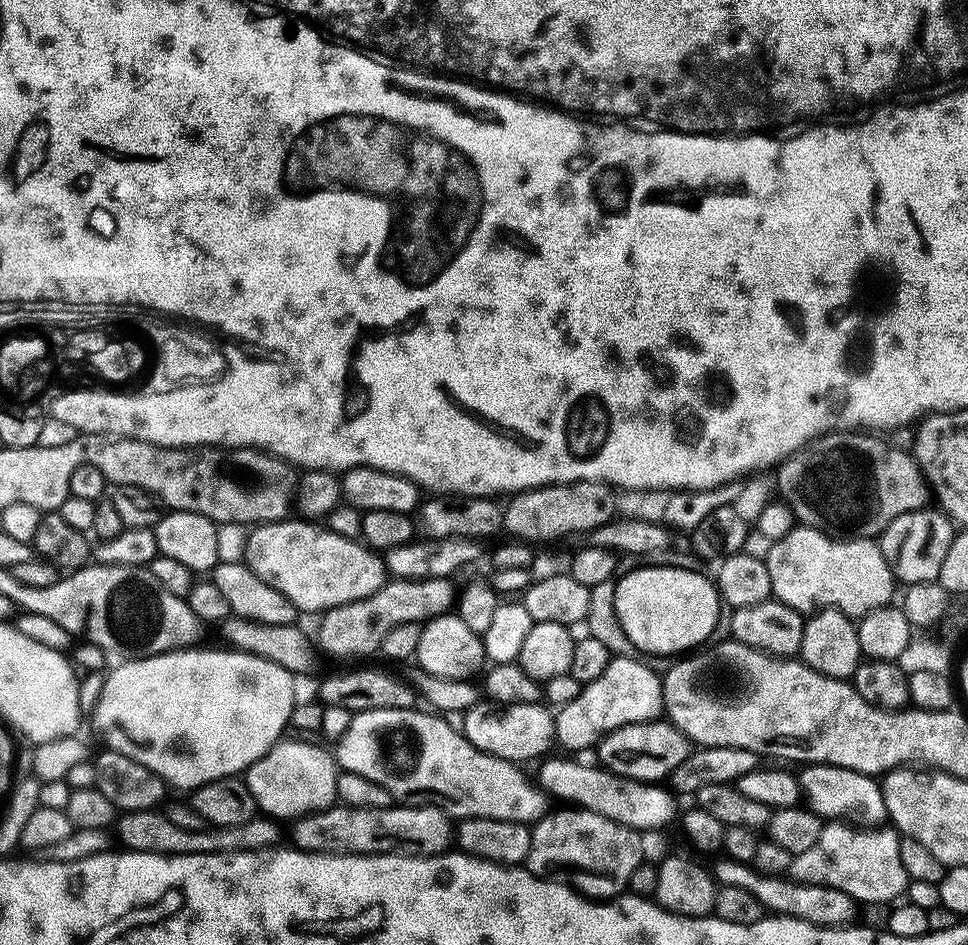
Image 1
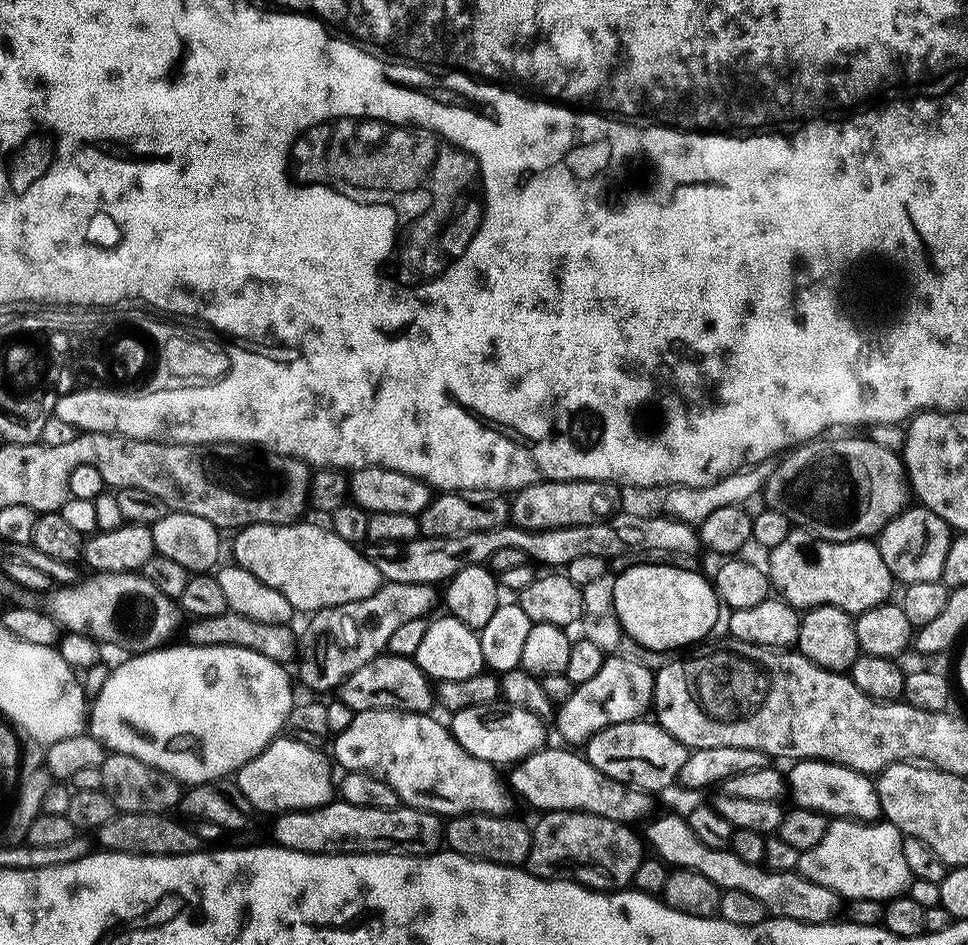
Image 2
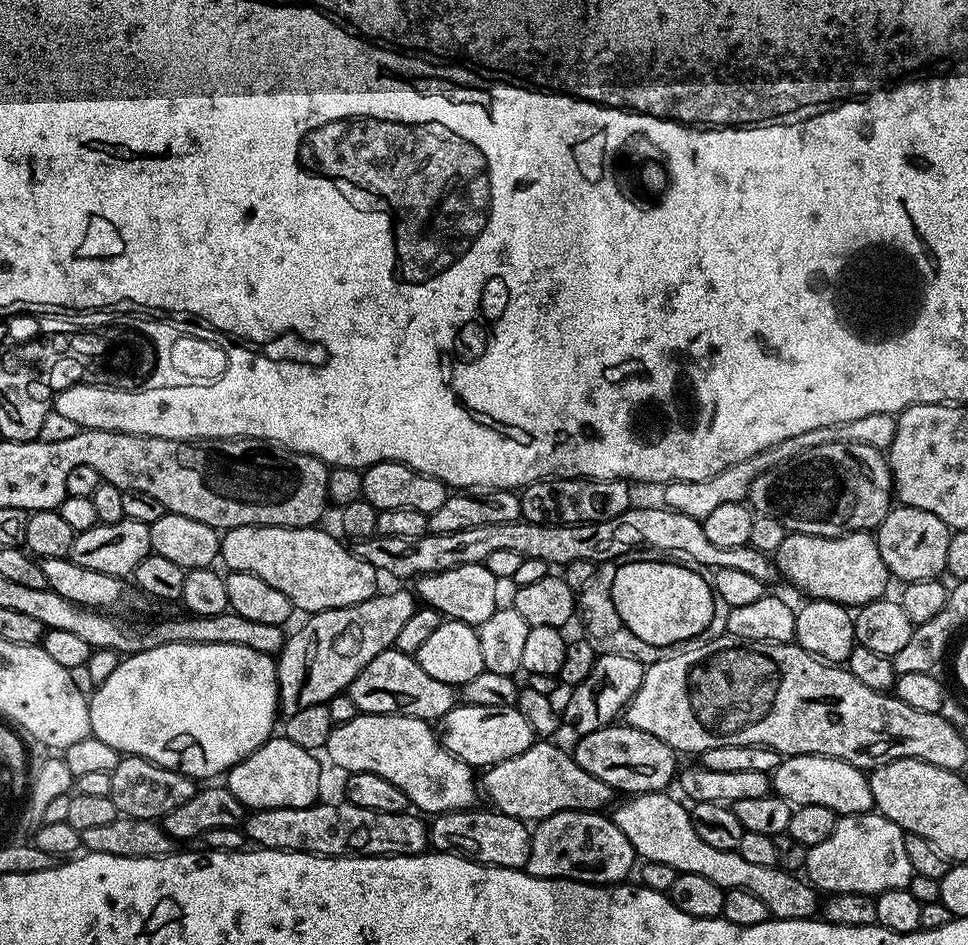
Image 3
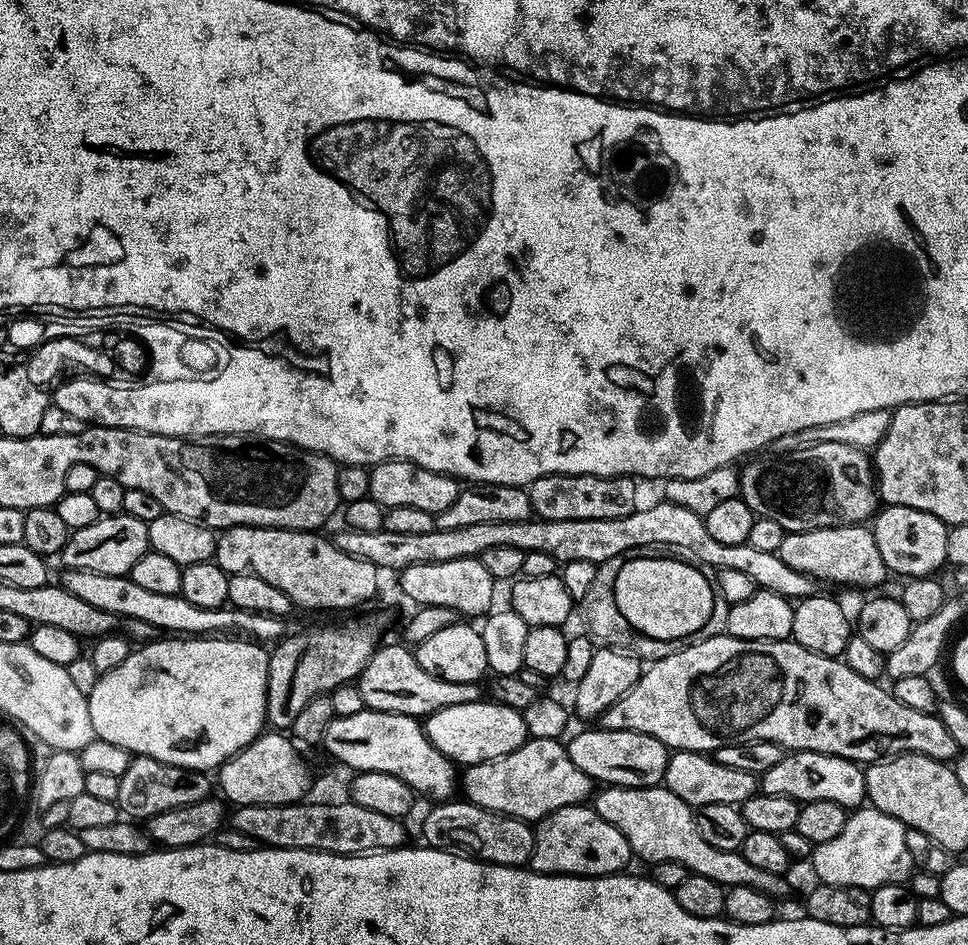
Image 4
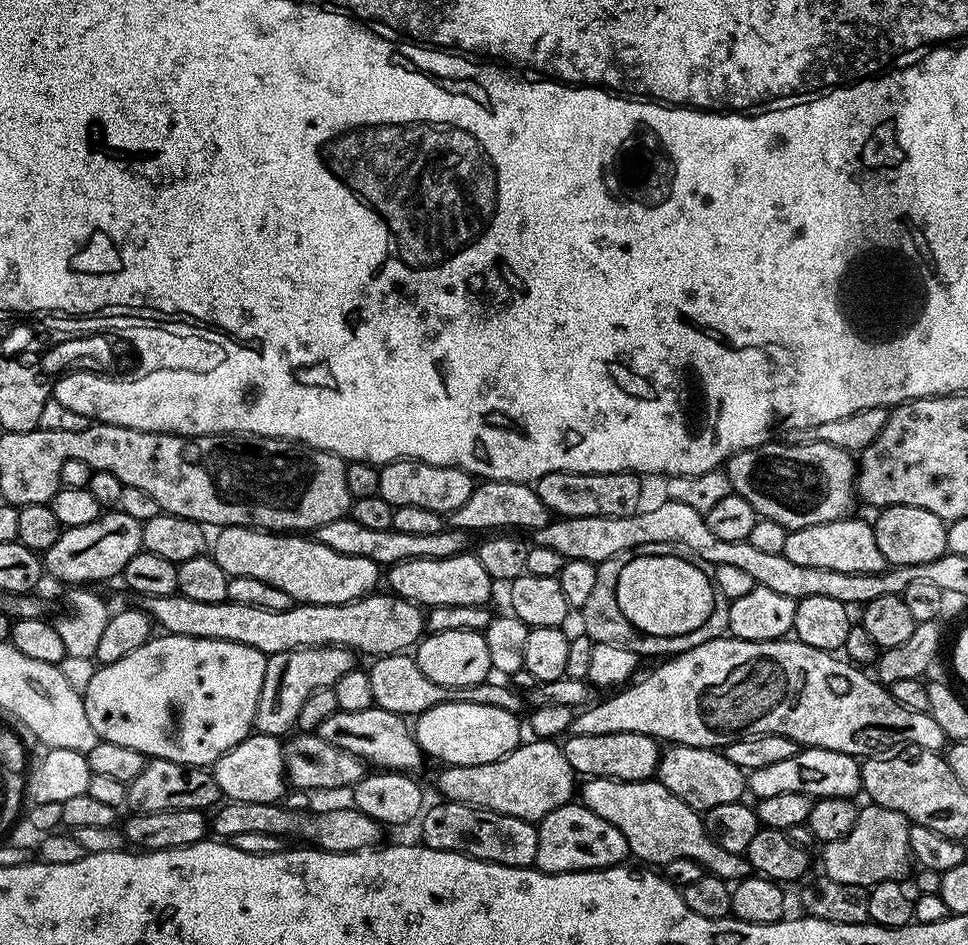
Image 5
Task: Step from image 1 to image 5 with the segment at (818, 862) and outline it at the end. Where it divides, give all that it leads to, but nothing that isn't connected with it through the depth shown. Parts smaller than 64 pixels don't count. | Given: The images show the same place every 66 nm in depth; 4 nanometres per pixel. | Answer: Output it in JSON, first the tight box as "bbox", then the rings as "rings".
{"bbox":[823,803,914,888],"rings":[[[869,803],[867,807],[860,808],[858,818],[854,822],[854,830],[850,830],[846,838],[838,838],[823,845],[823,875],[835,882],[850,883],[864,888],[887,880],[903,881],[908,867],[913,867],[914,864],[908,833],[910,822],[902,814],[886,810],[877,804]]]}

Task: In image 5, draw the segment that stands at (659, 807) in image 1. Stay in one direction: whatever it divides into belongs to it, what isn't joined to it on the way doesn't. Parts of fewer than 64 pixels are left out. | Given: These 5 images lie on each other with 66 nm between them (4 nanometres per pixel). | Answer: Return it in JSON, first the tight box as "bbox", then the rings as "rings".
{"bbox":[436,738,578,822],"rings":[[[532,738],[521,743],[510,754],[482,766],[441,767],[436,784],[445,801],[454,804],[476,804],[498,814],[539,822],[550,810],[558,810],[573,799],[578,788],[578,776],[566,762],[563,747],[556,740]]]}

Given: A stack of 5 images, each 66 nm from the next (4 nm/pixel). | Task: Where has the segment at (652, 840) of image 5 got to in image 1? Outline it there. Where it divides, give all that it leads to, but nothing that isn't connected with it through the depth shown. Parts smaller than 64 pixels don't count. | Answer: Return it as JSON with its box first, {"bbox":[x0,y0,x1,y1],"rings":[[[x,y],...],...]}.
{"bbox":[714,858,858,928],"rings":[[[720,858],[714,867],[714,879],[720,886],[742,886],[742,890],[750,890],[758,902],[769,913],[778,916],[793,916],[799,920],[810,922],[819,928],[842,928],[853,923],[858,916],[858,901],[842,890],[834,890],[830,886],[814,886],[801,884],[798,880],[784,876],[763,876],[752,864],[740,864],[737,860]]]}

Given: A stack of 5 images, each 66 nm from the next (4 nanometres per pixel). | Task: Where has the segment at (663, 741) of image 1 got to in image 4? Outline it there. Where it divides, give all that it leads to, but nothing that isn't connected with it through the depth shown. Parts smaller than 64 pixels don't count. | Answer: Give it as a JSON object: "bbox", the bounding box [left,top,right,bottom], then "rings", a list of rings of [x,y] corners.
{"bbox":[566,726,670,788],"rings":[[[603,726],[570,736],[566,740],[570,762],[574,762],[574,766],[578,766],[578,770],[585,772],[594,782],[618,788],[654,788],[663,785],[670,750],[658,742],[658,738],[625,728]]]}

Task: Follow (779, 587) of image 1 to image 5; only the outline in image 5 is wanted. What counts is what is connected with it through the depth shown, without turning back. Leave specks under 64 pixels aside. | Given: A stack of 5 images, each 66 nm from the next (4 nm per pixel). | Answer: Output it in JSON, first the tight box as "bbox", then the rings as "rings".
{"bbox":[784,518,886,574],"rings":[[[845,518],[791,529],[786,538],[784,556],[790,558],[790,562],[798,562],[798,566],[818,566],[826,570],[842,570],[854,574],[883,572],[886,562],[882,558],[882,550],[878,550],[872,524],[869,521],[852,519]]]}

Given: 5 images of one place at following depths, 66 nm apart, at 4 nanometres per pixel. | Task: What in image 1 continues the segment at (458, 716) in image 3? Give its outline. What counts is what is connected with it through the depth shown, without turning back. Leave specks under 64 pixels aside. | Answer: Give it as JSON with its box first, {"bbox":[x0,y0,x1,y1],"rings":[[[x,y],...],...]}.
{"bbox":[462,706,556,762],"rings":[[[480,706],[469,708],[463,713],[462,731],[478,751],[503,760],[521,762],[531,756],[543,757],[548,747],[553,747],[556,738],[555,719],[544,709],[544,706],[508,706],[499,716],[496,712],[483,712]]]}

